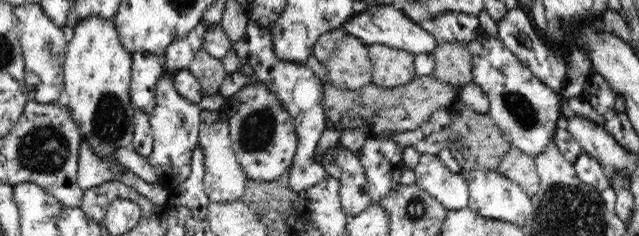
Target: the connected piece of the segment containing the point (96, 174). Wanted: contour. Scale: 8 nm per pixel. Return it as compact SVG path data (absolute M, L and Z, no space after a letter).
M82 136L78 154L77 180L84 191L107 181L118 180L125 171L141 177L146 183L160 182L148 159L135 149L122 147L109 157L99 157Z

